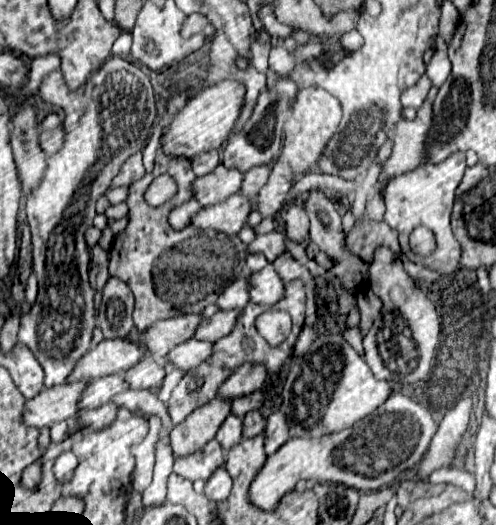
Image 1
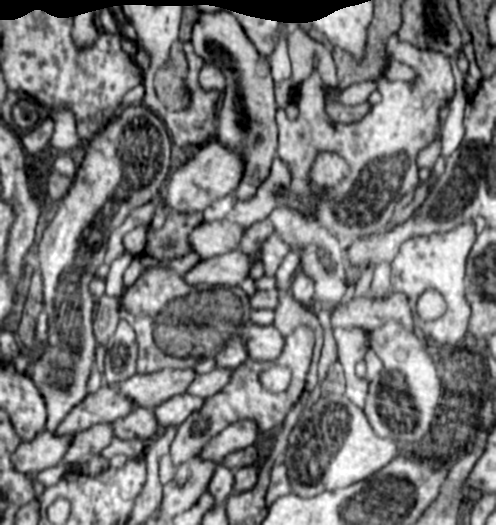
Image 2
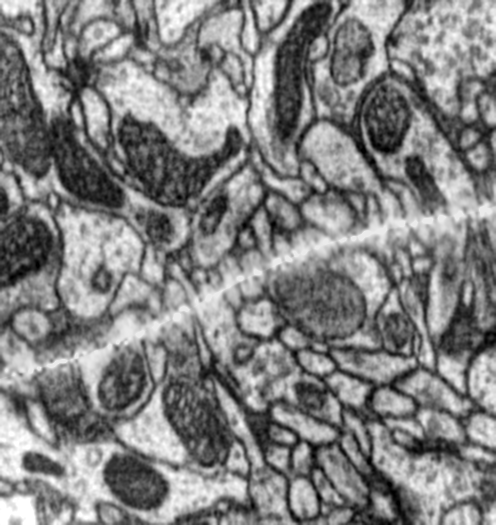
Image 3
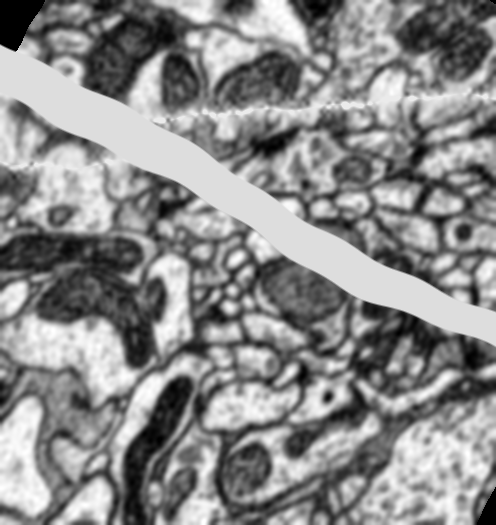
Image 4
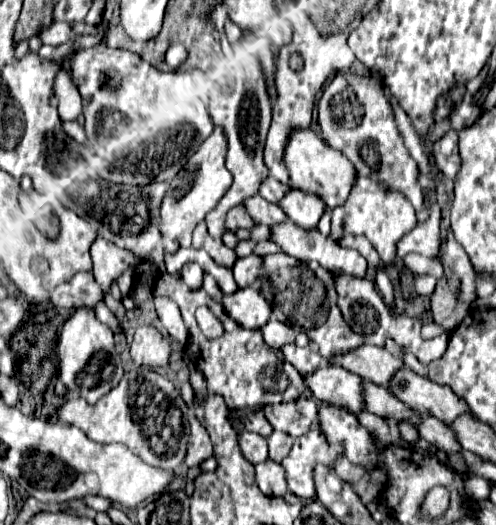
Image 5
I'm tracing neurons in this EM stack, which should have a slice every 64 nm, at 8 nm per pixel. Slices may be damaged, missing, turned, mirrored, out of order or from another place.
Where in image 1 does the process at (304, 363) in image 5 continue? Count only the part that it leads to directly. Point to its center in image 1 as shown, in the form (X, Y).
(221, 325)

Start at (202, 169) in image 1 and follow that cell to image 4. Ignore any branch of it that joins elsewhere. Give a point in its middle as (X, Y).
(217, 376)

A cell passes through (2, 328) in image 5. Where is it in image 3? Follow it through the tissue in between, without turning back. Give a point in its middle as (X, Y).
(34, 326)

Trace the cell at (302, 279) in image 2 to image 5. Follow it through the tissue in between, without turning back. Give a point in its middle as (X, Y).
(192, 274)

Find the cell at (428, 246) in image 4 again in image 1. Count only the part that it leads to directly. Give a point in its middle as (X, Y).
(166, 334)

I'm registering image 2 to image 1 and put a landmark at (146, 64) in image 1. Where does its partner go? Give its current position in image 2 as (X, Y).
(163, 113)

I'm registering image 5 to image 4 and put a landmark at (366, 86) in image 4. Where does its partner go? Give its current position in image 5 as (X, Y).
(252, 471)

